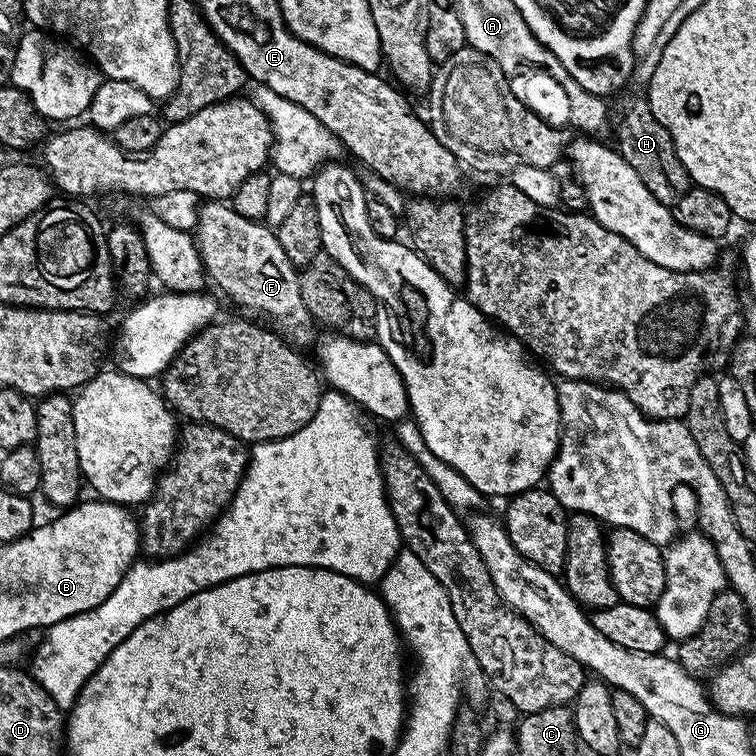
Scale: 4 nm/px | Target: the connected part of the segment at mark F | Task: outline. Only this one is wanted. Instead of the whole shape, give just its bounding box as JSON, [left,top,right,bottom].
[194,202,310,332]

